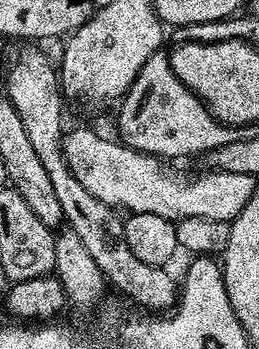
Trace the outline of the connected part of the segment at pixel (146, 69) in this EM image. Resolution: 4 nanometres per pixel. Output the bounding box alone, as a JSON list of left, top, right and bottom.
[118,45,241,161]

